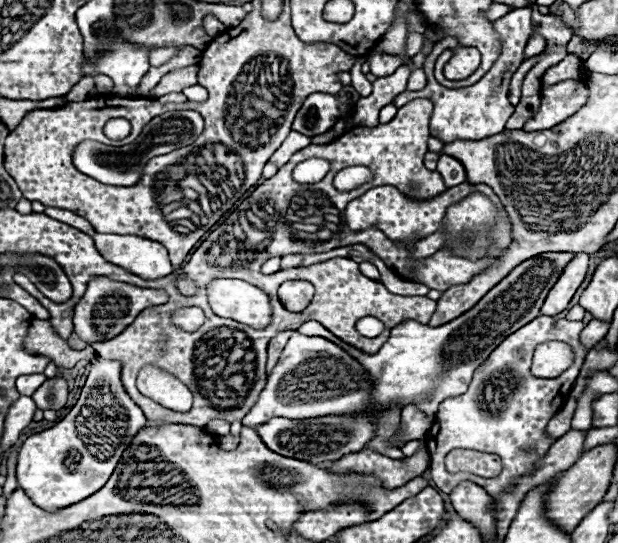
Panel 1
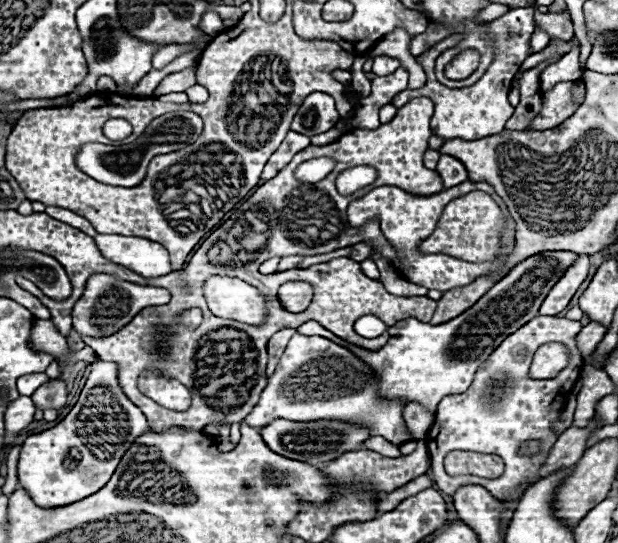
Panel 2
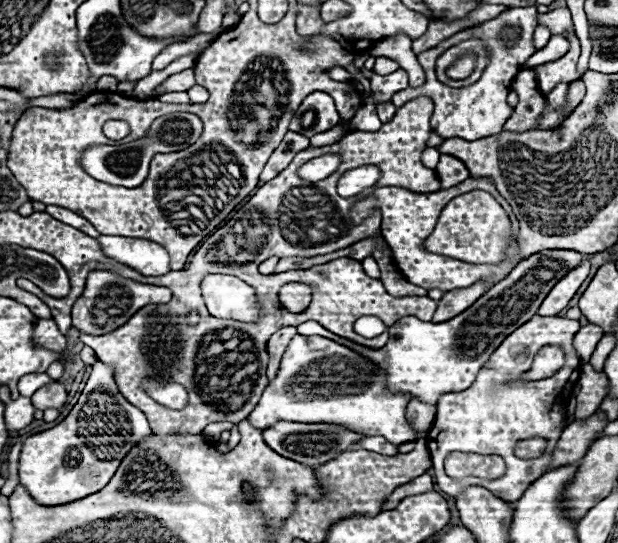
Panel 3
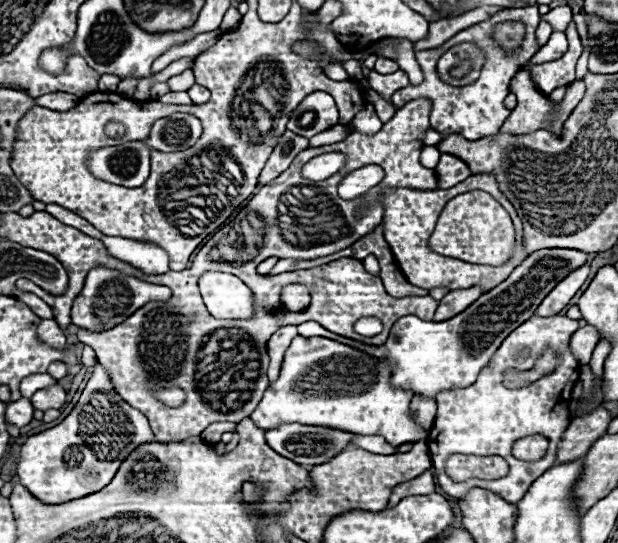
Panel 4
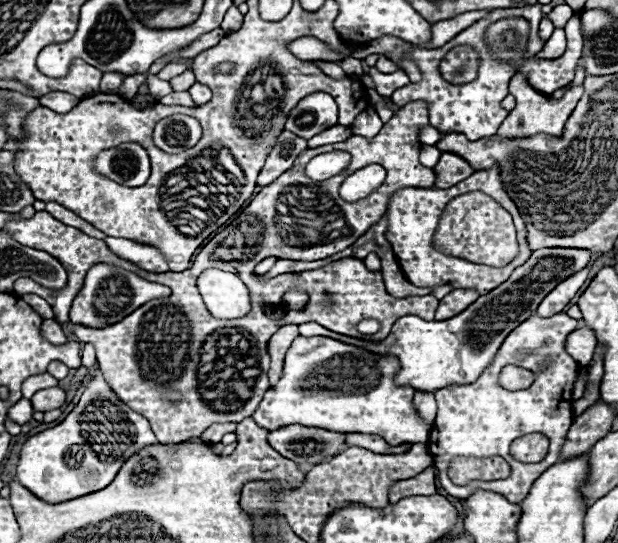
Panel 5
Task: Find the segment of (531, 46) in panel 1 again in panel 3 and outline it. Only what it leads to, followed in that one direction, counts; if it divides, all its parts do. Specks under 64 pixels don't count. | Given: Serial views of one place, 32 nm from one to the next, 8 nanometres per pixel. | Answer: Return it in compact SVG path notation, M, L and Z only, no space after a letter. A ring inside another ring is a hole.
M540 24L540 26L536 28L536 32L534 32L534 46L536 46L536 50L544 48L548 40L550 40L550 30Z

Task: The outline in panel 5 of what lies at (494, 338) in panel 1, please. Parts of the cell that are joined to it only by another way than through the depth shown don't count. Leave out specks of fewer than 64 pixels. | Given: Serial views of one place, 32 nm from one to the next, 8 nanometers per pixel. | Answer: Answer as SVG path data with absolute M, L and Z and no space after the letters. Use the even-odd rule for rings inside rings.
M540 248L540 250L534 250L532 252L532 256L522 264L522 266L518 266L514 272L512 272L512 276L504 282L504 284L500 284L498 288L494 288L492 292L488 292L488 294L484 294L484 296L480 296L474 304L470 304L464 312L460 312L458 316L452 316L452 318L448 318L448 320L422 320L420 316L414 316L414 314L408 314L408 316L402 316L402 318L398 318L396 322L394 322L394 326L392 326L392 332L382 340L382 342L366 342L366 340L360 340L360 342L364 342L362 344L362 348L368 348L370 352L376 352L376 354L394 354L394 356L398 356L398 360L400 360L400 372L396 374L396 384L404 384L404 386L412 386L412 388L416 388L416 390L422 390L422 392L436 392L436 390L440 390L440 388L446 388L448 384L470 384L470 382L474 382L490 364L492 364L492 360L494 360L494 356L496 356L496 352L498 352L498 348L500 348L500 344L502 344L502 340L520 324L520 322L524 322L526 318L530 318L532 314L534 314L534 310L538 308L538 304L562 282L562 280L566 280L566 278L570 278L572 274L576 274L576 272L580 272L582 268L586 268L588 264L590 264L590 258L592 258L592 252L586 252L586 250L580 250L580 248Z

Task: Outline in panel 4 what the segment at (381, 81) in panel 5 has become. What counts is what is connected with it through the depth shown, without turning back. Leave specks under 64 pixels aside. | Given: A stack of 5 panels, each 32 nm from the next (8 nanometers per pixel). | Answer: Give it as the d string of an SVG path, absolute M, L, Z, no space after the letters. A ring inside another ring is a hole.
M370 70L368 78L370 78L372 90L376 90L384 100L390 100L390 96L396 90L408 86L408 76L406 76L404 70L398 70L398 72L392 72L392 74L380 74L380 72Z

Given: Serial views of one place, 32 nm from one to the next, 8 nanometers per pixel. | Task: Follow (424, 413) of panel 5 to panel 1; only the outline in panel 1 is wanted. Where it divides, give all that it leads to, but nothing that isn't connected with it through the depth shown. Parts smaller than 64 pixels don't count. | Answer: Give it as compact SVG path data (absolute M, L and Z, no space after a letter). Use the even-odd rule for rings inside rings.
M408 404L402 408L402 432L400 432L400 440L394 442L394 440L388 440L390 446L404 446L408 440L418 440L418 438L424 438L426 432L430 430L432 426L432 418L428 418L426 414L422 414L416 406Z

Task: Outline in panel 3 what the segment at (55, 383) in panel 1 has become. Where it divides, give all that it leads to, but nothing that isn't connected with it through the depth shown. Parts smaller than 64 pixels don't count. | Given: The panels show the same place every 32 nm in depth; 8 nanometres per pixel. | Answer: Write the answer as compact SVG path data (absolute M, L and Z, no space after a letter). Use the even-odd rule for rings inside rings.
M60 382L48 384L46 388L40 388L34 392L32 396L32 404L38 410L46 410L46 408L62 408L66 404L66 390Z

